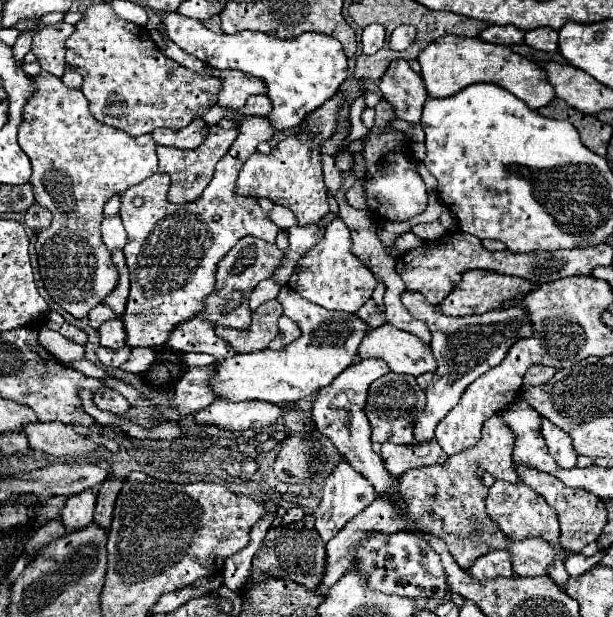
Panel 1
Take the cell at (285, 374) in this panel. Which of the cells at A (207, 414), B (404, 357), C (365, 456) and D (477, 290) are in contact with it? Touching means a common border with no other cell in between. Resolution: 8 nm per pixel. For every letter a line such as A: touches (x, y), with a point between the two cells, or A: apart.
A: touches (250, 399)
B: touches (360, 343)
C: touches (336, 377)
D: apart

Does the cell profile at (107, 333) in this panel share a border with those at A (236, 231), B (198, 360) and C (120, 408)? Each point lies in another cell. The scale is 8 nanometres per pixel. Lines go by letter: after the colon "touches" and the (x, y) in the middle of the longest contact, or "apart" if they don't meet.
A: touches (124, 330)
B: apart
C: apart

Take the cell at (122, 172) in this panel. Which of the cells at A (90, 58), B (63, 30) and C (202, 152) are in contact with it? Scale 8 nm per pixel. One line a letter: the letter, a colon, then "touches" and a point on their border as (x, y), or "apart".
A: touches (109, 124)
B: touches (51, 74)
C: touches (157, 158)

